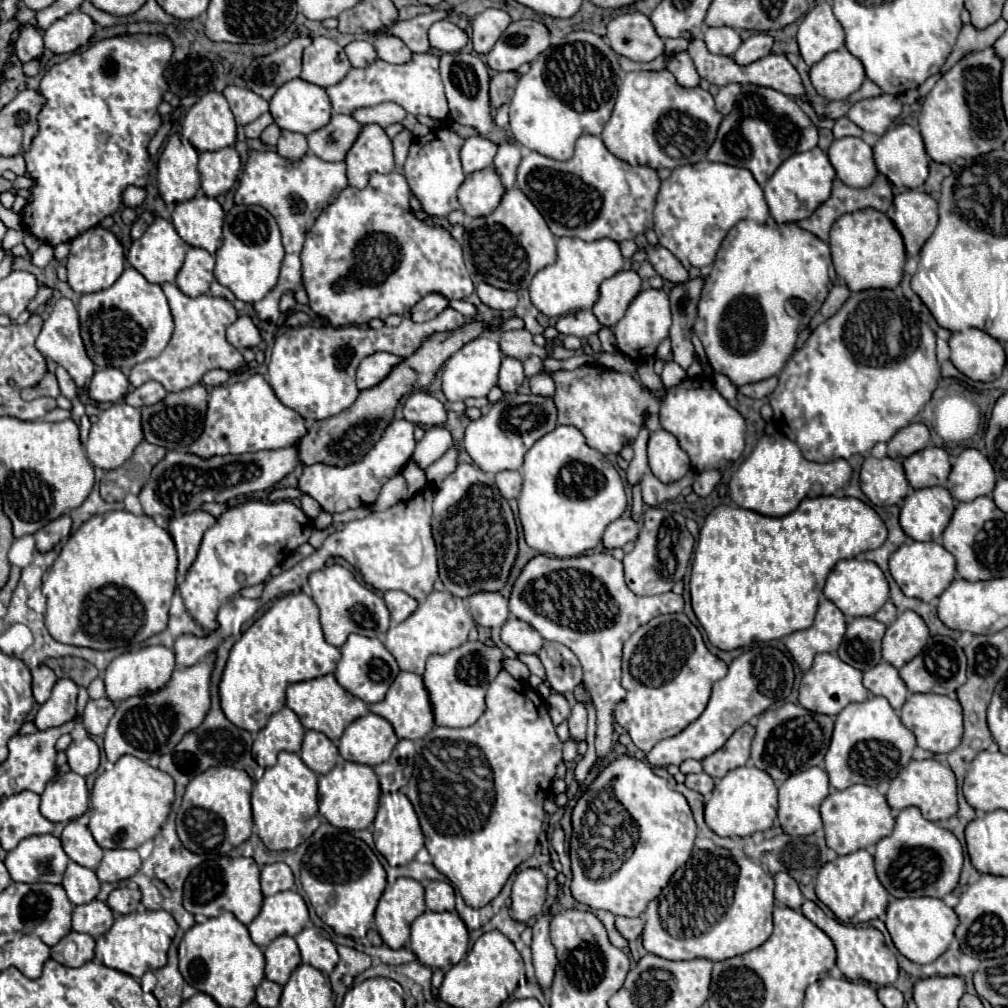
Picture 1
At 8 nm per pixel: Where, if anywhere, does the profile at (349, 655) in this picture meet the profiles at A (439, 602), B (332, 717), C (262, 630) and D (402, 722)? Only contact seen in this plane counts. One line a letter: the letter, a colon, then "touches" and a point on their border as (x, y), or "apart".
A: touches (391, 653)
B: touches (348, 690)
C: touches (338, 661)
D: touches (386, 692)

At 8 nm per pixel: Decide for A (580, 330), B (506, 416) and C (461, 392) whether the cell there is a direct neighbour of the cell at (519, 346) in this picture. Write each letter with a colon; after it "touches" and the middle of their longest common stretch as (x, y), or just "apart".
A: apart
B: apart
C: touches (498, 346)

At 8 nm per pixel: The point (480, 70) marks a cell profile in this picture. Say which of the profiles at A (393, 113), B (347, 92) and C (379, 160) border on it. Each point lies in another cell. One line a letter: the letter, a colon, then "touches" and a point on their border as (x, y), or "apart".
A: apart
B: touches (443, 87)
C: apart

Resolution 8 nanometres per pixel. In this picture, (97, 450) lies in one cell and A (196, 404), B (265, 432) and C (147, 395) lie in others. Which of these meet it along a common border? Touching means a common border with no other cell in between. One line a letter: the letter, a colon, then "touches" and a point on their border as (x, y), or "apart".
A: touches (141, 424)
B: apart
C: touches (131, 405)

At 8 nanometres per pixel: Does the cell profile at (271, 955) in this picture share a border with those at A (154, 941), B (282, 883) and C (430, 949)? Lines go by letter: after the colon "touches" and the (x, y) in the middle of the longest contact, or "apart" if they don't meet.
A: apart
B: apart
C: apart

